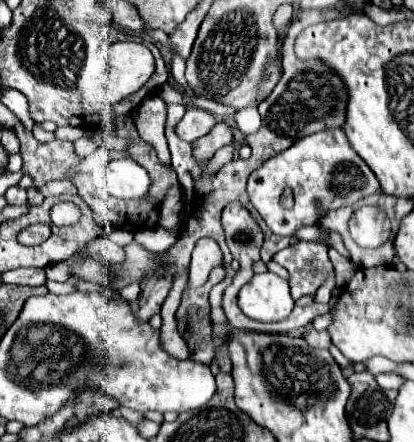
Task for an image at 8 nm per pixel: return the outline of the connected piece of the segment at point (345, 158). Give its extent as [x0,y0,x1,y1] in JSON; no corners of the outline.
[247,128,381,236]

